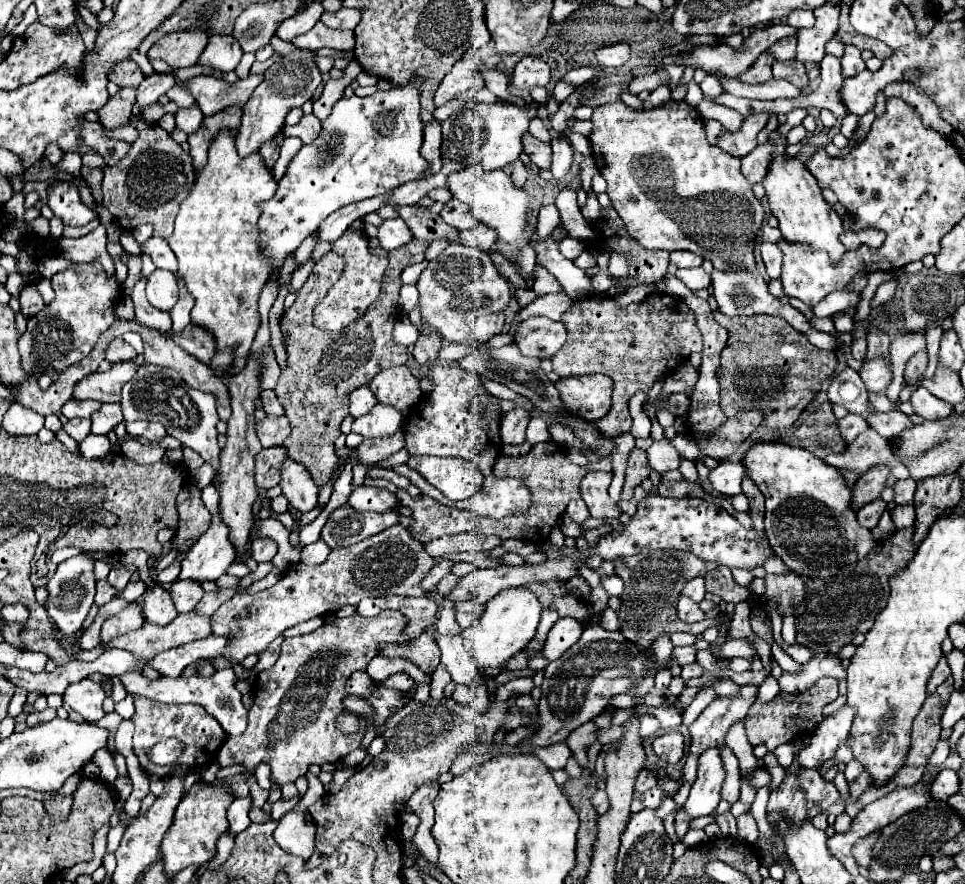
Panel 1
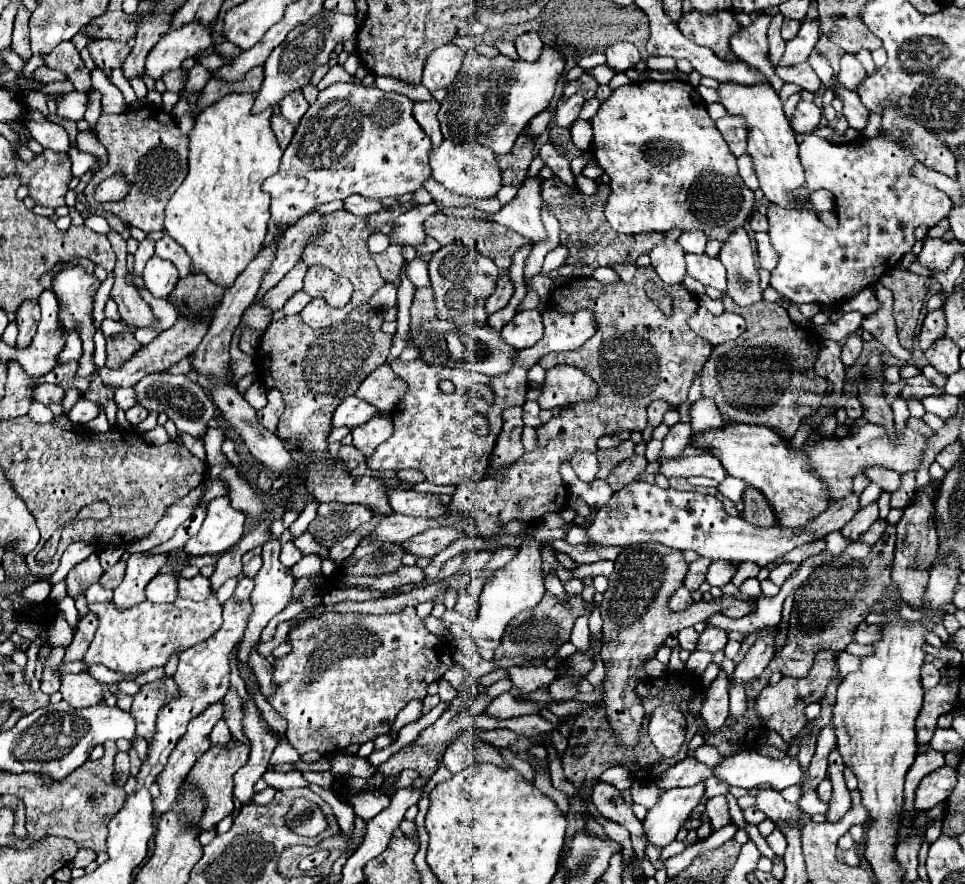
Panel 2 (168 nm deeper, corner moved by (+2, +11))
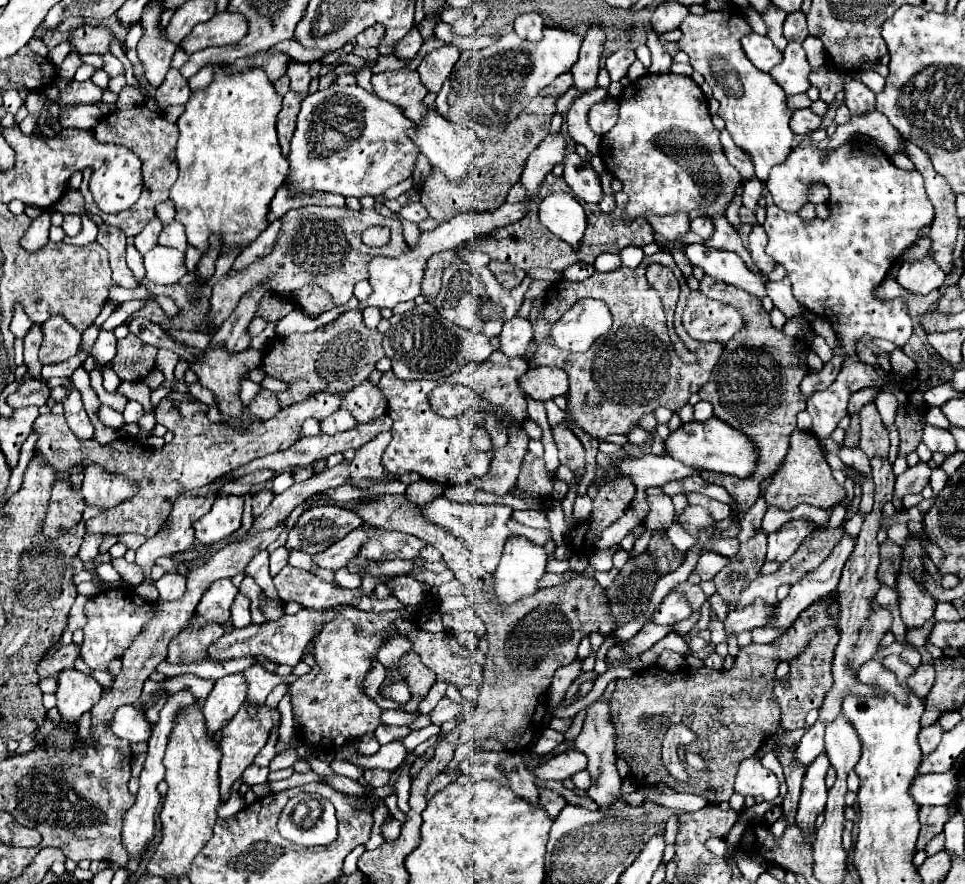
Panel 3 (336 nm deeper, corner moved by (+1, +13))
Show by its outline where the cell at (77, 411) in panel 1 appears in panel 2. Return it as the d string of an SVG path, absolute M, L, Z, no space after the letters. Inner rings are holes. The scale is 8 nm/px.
M40 384L34 388L34 400L42 402L42 404L62 404L64 400L64 388L58 386L58 384Z

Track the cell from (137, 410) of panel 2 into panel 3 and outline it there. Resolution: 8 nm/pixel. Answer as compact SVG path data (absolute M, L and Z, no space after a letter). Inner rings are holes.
M129 400L127 406L125 406L123 416L125 416L125 422L129 422L129 424L131 424L131 422L139 422L139 418L143 416L143 406L141 406L139 402Z

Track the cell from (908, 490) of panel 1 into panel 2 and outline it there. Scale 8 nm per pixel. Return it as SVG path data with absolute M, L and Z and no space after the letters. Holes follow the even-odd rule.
M872 466L864 474L872 482L876 482L884 492L894 492L900 486L900 478L902 478L902 474L898 474L894 470L888 470L888 468L880 468L880 466Z

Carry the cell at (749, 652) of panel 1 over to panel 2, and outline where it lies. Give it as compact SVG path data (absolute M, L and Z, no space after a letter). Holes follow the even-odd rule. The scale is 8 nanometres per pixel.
M840 652L836 656L836 664L838 664L838 670L840 670L840 676L844 678L848 672L854 672L858 668L858 656L852 656L848 652Z

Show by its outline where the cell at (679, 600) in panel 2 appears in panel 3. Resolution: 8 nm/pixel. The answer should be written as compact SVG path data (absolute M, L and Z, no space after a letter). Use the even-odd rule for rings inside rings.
M671 592L657 606L657 610L653 614L653 622L661 624L661 626L669 626L669 624L681 622L681 620L685 620L689 616L691 616L691 606L687 604L687 600L681 594Z

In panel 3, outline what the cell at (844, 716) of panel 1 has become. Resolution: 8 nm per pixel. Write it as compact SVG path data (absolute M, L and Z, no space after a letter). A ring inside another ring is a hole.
M823 752L807 766L807 774L803 778L803 790L799 798L799 808L795 814L795 826L803 830L805 836L811 836L815 828L817 816L825 810L827 802L827 788L825 788L825 774L829 768L827 754Z

